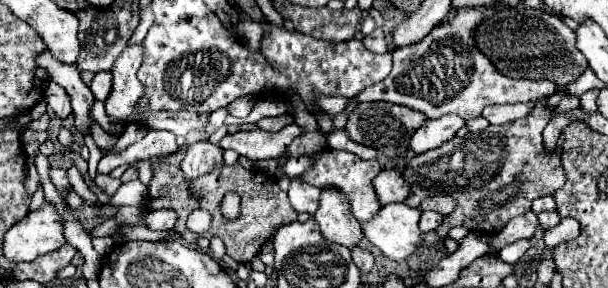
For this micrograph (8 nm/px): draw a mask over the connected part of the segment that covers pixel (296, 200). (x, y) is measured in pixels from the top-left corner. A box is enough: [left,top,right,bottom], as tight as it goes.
[289,176,319,214]

